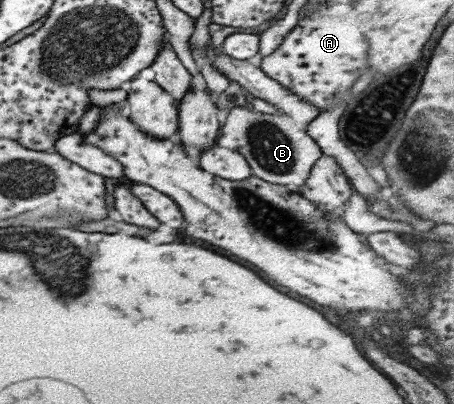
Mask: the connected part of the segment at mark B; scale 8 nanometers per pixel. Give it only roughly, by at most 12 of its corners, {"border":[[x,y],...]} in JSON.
{"border":[[230,109],[216,146],[295,189],[323,154],[287,117]]}

